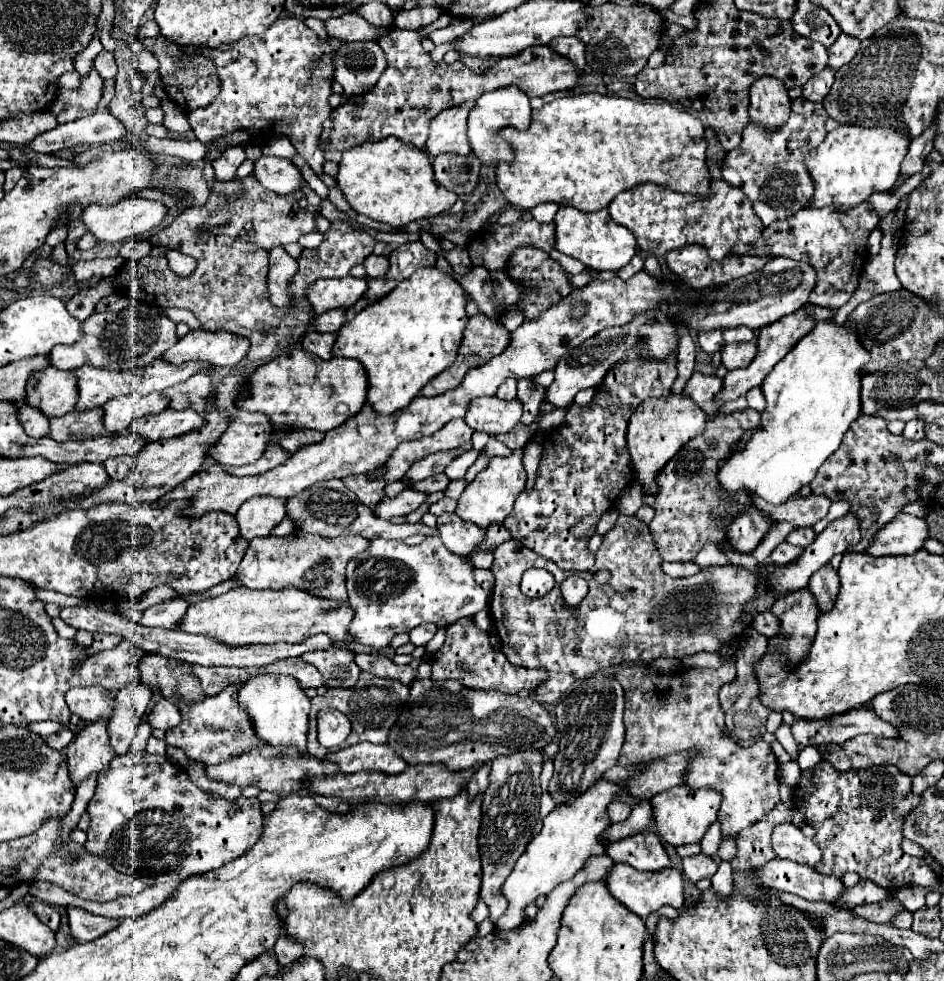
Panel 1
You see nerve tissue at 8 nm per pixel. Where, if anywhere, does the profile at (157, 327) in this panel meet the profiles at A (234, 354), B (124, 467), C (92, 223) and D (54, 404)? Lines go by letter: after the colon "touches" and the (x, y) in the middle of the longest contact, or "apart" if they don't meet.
A: touches (170, 347)
B: apart
C: apart
D: touches (61, 369)

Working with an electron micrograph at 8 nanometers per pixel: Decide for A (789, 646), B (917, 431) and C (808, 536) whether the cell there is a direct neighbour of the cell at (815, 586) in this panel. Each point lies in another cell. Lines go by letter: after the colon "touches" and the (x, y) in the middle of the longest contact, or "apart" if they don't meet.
A: touches (814, 600)
B: apart
C: apart

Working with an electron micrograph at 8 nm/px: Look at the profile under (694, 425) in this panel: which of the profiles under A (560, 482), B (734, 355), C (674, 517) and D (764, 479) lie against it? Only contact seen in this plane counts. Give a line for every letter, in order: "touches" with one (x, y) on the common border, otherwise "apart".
A: touches (626, 430)
B: apart
C: touches (675, 454)
D: apart

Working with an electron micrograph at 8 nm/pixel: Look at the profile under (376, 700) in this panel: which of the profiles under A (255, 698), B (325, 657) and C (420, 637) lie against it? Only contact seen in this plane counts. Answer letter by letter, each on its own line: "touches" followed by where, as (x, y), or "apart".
A: touches (308, 724)
B: touches (348, 687)
C: apart

